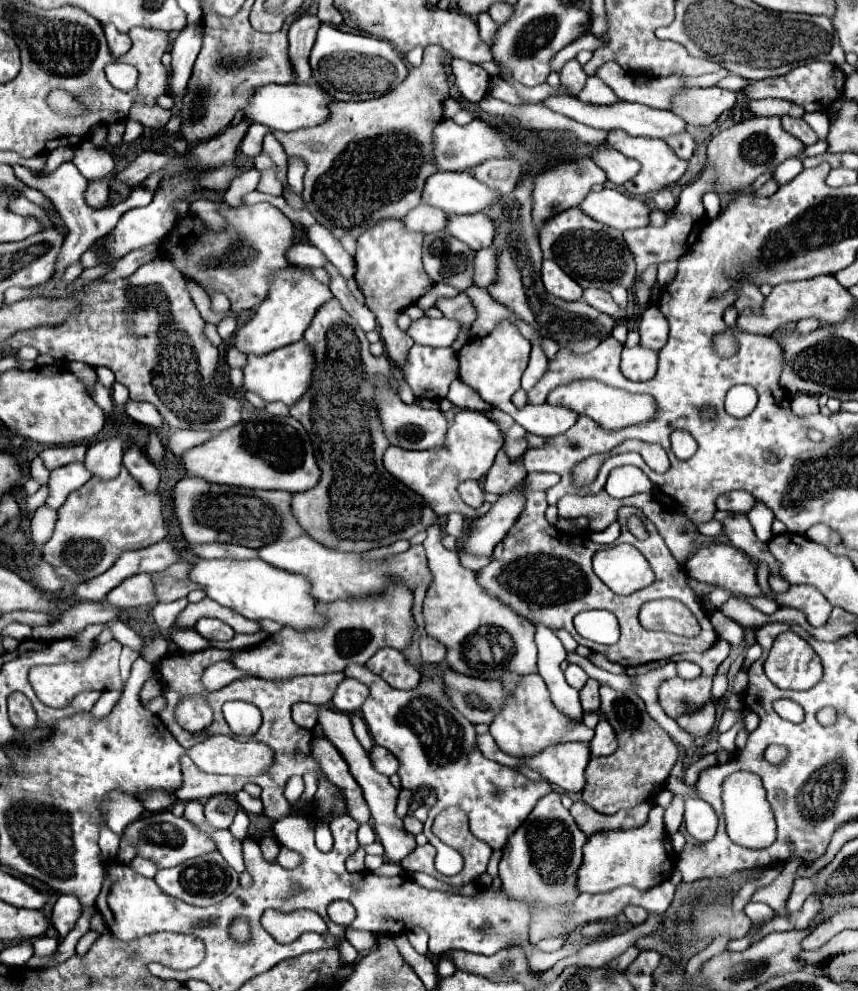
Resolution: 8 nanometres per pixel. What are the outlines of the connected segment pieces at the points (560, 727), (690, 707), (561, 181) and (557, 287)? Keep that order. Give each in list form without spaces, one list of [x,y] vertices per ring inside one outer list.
[[[538,673],[516,677],[504,677],[504,709],[490,723],[490,735],[496,739],[498,747],[512,757],[532,757],[546,747],[562,741],[590,741],[594,729],[586,727],[582,721],[574,721],[564,715],[550,699],[548,687]]]
[[[700,675],[692,681],[682,677],[666,679],[658,687],[658,701],[666,715],[676,719],[680,713],[692,713],[698,707],[714,701],[712,697],[712,677]]]
[[[580,159],[580,161],[572,161],[572,163],[562,163],[556,165],[544,173],[540,173],[534,179],[534,191],[532,191],[532,223],[536,233],[540,231],[540,225],[544,225],[544,221],[548,221],[548,217],[554,217],[556,213],[562,213],[564,209],[578,206],[590,193],[592,185],[596,183],[604,183],[606,181],[606,173],[592,161],[592,159]]]
[[[544,261],[542,265],[542,281],[548,293],[564,299],[564,301],[578,301],[582,299],[582,287],[576,285],[554,261]]]

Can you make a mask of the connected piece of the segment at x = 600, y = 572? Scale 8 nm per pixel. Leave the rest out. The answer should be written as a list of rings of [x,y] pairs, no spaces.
[[[628,543],[598,551],[594,555],[594,573],[616,595],[632,595],[654,581],[654,573],[646,557]]]

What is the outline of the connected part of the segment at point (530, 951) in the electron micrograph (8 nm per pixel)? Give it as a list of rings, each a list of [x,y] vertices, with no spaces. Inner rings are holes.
[[[522,941],[522,943],[518,943],[518,945],[520,945],[520,947],[524,949],[524,953],[526,953],[528,971],[530,971],[532,975],[544,973],[544,971],[550,969],[556,961],[560,961],[560,959],[564,959],[564,957],[568,957],[568,955],[574,955],[574,953],[580,949],[578,943],[566,943],[562,949],[558,949],[558,951],[554,951],[554,953],[544,953],[544,951],[540,951],[536,945],[532,945],[532,943],[528,943],[528,941]]]

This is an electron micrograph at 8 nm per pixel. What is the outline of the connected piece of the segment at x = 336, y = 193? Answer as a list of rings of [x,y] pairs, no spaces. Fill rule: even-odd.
[[[428,45],[420,67],[410,69],[410,75],[396,89],[370,101],[350,101],[332,105],[330,119],[312,129],[298,131],[272,131],[282,143],[290,157],[302,157],[308,165],[304,175],[304,201],[306,209],[318,219],[320,225],[328,227],[338,239],[344,235],[360,237],[364,229],[370,229],[376,221],[390,217],[404,217],[408,211],[420,205],[424,181],[438,171],[432,165],[432,129],[444,119],[442,103],[448,97],[448,79],[442,65],[446,51],[440,45]]]

